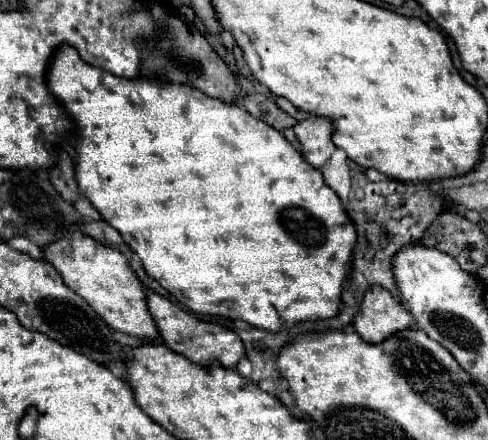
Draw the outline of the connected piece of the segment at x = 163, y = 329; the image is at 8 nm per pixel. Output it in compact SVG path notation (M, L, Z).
M149 291L147 295L147 307L149 313L157 325L157 331L161 335L161 341L175 353L185 355L187 359L207 365L213 361L219 361L221 365L233 369L237 365L237 361L243 357L243 343L241 339L227 327L219 325L219 323L209 323L209 321L201 321L197 319L193 313L189 313L187 309L183 309L177 303L171 303L167 297L157 295L153 291Z

